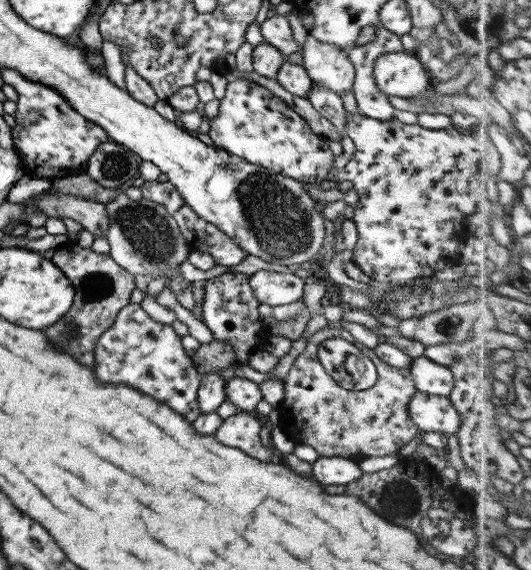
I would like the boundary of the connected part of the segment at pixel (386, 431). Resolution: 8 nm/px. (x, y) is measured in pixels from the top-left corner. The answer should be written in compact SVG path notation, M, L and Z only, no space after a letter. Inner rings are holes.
M326 326L310 336L305 351L297 357L282 383L285 389L285 396L283 396L283 400L281 400L277 408L278 426L283 429L283 433L288 435L296 446L309 445L309 447L313 447L319 453L319 457L345 457L345 459L359 462L368 457L393 455L393 453L398 452L401 445L407 445L420 431L419 427L416 427L415 423L412 423L407 414L407 405L417 391L410 371L384 363L376 357L374 349L364 347L361 343L358 343L351 336L351 333L342 327ZM333 338L349 341L349 343L355 345L357 349L360 349L365 356L371 359L378 374L376 386L361 391L349 391L339 387L327 375L326 370L319 362L318 349L327 339Z

